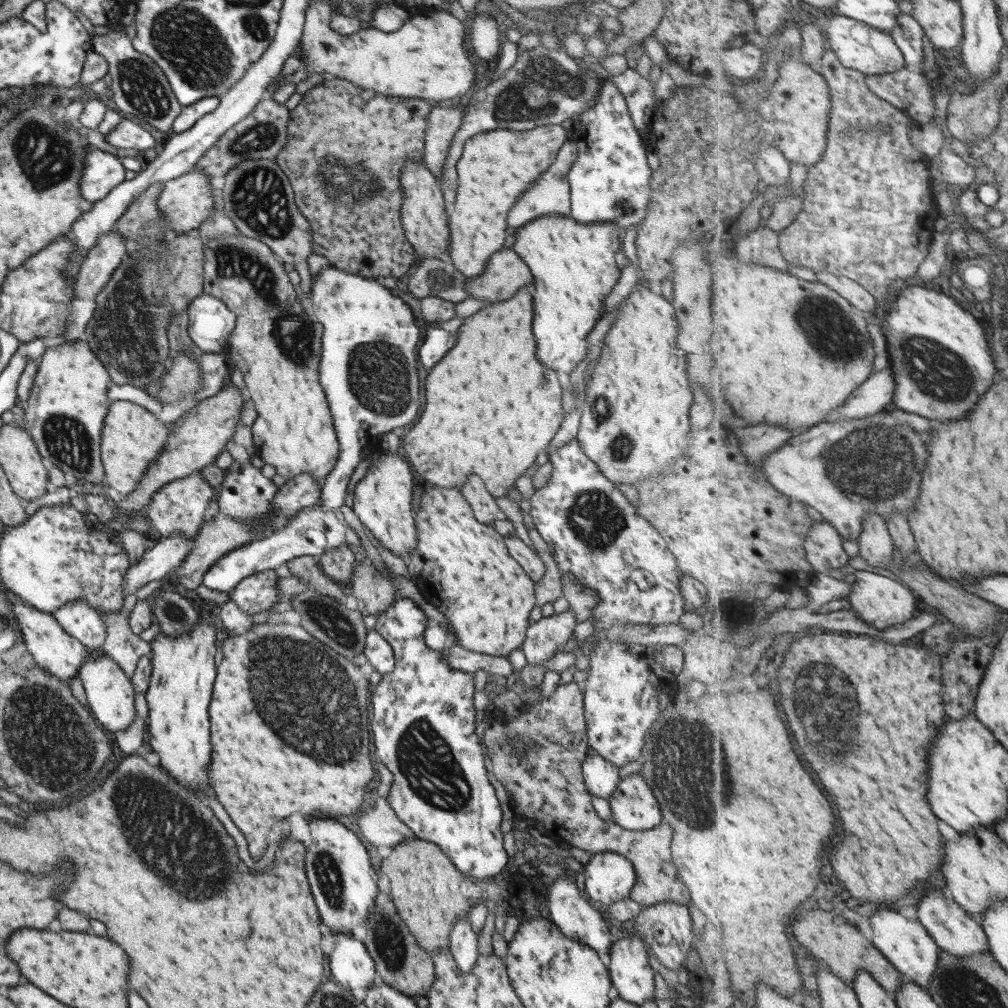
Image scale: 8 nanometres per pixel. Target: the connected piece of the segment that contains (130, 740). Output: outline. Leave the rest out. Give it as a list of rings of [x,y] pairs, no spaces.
[[[144,692],[134,693],[135,720],[125,730],[113,732],[113,743],[125,755],[142,752],[142,730],[147,716]]]

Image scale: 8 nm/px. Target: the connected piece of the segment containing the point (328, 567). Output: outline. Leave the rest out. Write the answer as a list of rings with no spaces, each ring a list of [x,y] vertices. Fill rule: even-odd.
[[[344,545],[322,551],[316,560],[320,571],[325,576],[342,585],[351,578],[356,562],[353,552]]]

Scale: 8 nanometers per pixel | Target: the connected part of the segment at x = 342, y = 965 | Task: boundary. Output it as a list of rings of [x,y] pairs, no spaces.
[[[330,932],[330,935],[333,950],[329,953],[329,972],[339,986],[360,1000],[378,981],[373,959],[351,932]]]

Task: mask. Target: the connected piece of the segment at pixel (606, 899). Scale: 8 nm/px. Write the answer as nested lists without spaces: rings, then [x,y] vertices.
[[[615,852],[591,854],[583,868],[584,890],[590,900],[601,905],[607,906],[627,898],[635,884],[633,865]]]

